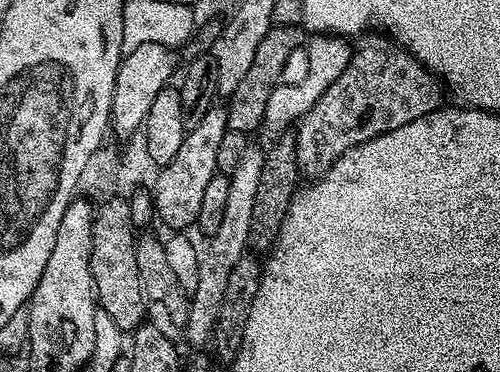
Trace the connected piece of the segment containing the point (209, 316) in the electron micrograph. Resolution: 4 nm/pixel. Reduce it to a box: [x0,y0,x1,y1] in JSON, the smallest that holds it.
[184,149,266,347]

